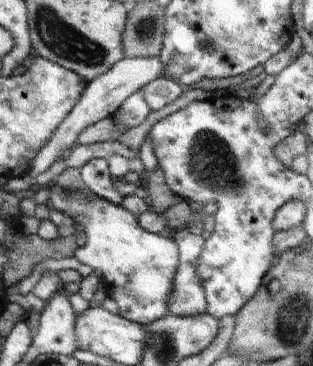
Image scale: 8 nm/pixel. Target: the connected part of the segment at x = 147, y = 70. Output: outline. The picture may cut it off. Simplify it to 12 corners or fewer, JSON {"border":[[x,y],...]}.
{"border":[[160,56],[122,58],[92,80],[29,174],[52,169],[80,133],[162,76]]}

